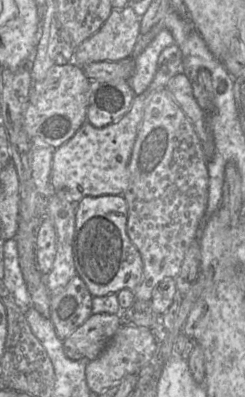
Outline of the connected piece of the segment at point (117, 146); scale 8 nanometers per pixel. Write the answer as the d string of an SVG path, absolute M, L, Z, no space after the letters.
M176 45L164 49L157 61L157 69L152 82L144 92L136 95L130 109L118 121L107 126L97 128L86 121L67 142L55 148L51 166L51 183L56 193L64 195L73 202L79 202L86 196L98 197L103 195L124 195L130 178L129 162L132 150L140 129L144 111L151 97L162 89L166 89L168 82L181 71L182 51Z

